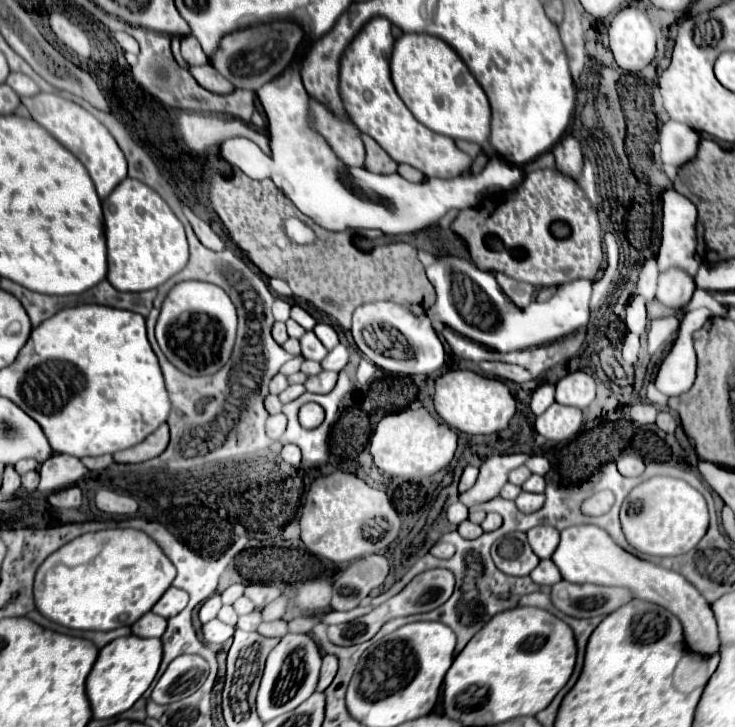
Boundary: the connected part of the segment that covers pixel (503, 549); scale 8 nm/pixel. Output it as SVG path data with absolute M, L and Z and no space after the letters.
M510 533L492 549L496 567L506 575L528 575L536 565L538 557L526 541L526 533Z

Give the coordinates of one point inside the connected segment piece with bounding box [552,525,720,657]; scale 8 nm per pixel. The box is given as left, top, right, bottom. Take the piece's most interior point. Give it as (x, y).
(586, 554)

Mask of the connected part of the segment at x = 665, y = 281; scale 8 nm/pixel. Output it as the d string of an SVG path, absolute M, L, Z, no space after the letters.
M670 267L666 269L660 279L658 279L658 291L656 291L656 299L672 309L674 313L678 313L690 299L692 299L692 293L694 293L696 285L694 285L694 279L684 271L684 269L678 269L678 267Z

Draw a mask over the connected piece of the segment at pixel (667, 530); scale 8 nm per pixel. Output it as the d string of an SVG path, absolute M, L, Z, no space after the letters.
M652 477L630 491L620 509L626 541L640 553L654 557L684 555L698 545L708 529L708 507L700 491L682 479Z

